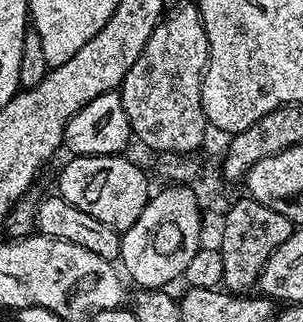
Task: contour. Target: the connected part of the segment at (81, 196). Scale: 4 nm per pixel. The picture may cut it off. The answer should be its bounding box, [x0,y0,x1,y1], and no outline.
[58,155,150,233]

